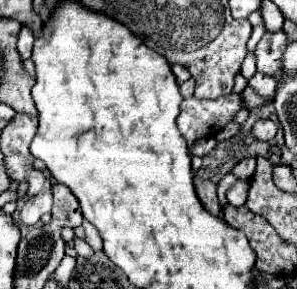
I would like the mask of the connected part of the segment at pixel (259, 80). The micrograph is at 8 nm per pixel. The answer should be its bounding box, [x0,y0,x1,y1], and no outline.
[249,73,277,101]

